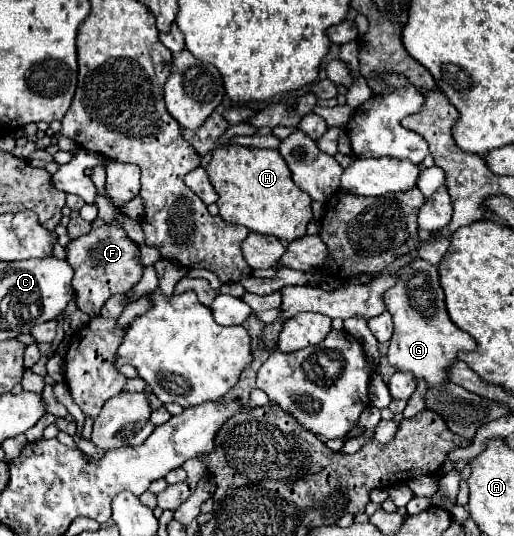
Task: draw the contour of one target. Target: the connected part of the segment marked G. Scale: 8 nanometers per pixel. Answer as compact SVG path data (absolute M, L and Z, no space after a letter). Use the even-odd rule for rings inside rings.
M414 259L400 273L398 283L386 291L384 295L386 307L394 319L394 335L388 347L388 363L398 371L412 373L414 379L424 379L426 385L442 387L450 383L450 367L458 361L460 353L476 351L476 341L458 329L444 303L444 289L440 285L440 277L434 265L424 259Z

